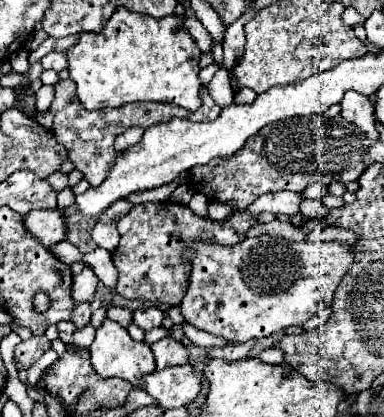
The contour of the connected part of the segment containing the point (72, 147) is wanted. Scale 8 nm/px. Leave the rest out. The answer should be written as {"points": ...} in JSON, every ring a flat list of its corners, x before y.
{"points":[[70,78,59,80,55,84,55,100,51,106,51,112,55,116,53,122,53,136,55,140,59,140,67,152,69,152,69,160,75,164,75,168,79,172,83,172,83,176,89,180,91,186,99,186,101,180,105,180,105,174,109,172,109,166,113,164,113,158,117,158,113,142,119,134,123,134,127,128,133,126,141,126,143,130,147,130,149,126,157,124,157,122,169,122,169,118,187,118,187,120,215,120,221,112,221,106,217,106,213,102,213,98,209,96,207,88,201,88,201,108,197,112,187,112,185,108,173,106,173,104,159,104,159,102,133,102,121,108,105,108,105,110,85,110,79,102,76,94,76,84]]}

